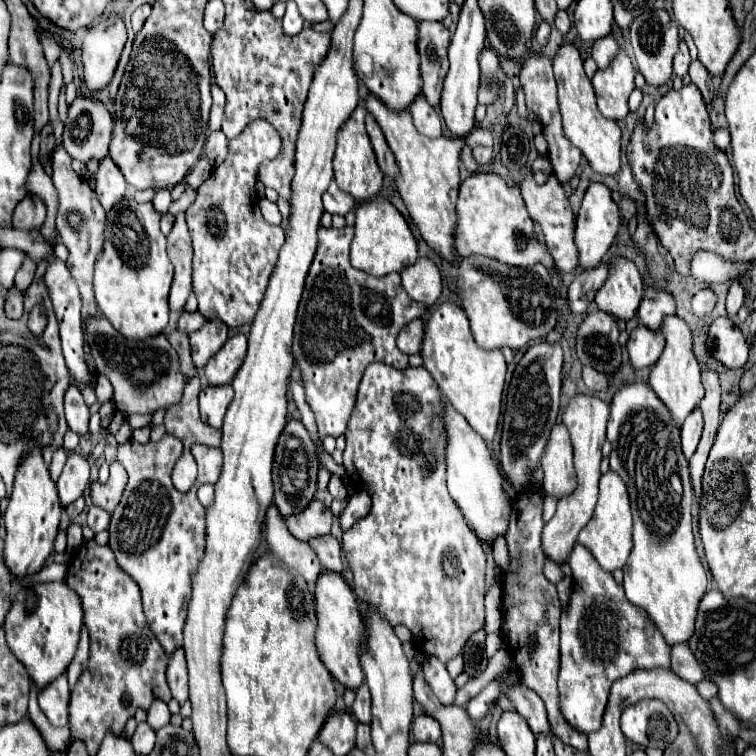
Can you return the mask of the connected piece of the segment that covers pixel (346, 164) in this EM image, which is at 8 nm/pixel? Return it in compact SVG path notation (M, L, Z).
M359 105L353 111L353 115L349 117L349 121L341 127L341 131L337 135L337 149L335 149L335 159L333 159L335 183L339 185L339 189L349 193L355 201L373 199L383 185L383 173L377 165L375 151L371 147L367 131L365 131L365 115L367 115L367 109Z

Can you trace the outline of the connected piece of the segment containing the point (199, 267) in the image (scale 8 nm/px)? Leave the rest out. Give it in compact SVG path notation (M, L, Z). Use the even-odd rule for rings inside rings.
M255 119L243 133L229 141L229 153L223 163L215 165L211 177L201 183L197 189L197 197L193 205L187 209L187 225L193 239L193 293L199 301L199 313L205 319L221 319L229 327L241 327L245 323L251 325L259 305L263 301L271 269L275 269L275 261L279 259L279 249L283 247L283 229L269 225L257 209L257 195L255 195L255 181L259 165L273 161L283 151L283 143L279 131L263 121Z

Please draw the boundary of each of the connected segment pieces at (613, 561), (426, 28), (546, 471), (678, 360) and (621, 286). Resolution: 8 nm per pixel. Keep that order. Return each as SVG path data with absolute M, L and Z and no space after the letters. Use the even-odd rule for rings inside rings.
M609 471L599 481L599 501L597 501L593 519L583 527L583 533L579 533L577 543L587 547L591 551L591 555L595 557L595 561L603 569L613 573L617 569L623 569L627 563L627 557L631 553L631 531L633 531L633 523L631 523L631 507L629 507L627 487L619 475Z
M421 21L419 23L419 57L421 57L421 77L423 77L423 95L433 107L439 105L443 77L447 73L447 47L451 35L447 27L439 21Z
M555 423L541 457L543 469L543 489L547 495L565 497L575 489L575 467L573 467L573 445L569 431L563 423Z
M665 317L661 331L665 335L665 351L651 369L649 385L657 393L657 397L669 407L673 419L677 425L683 425L685 417L695 409L699 399L703 397L703 385L701 385L701 371L697 357L693 353L693 333L685 319L681 317Z
M617 255L609 261L609 273L601 289L595 293L599 309L613 313L619 319L631 319L643 297L643 279L633 261Z

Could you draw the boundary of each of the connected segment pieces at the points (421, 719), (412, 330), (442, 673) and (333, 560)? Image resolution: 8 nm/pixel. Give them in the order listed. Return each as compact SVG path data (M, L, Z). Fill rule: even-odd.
M419 715L415 721L413 721L413 737L417 743L425 743L425 741L437 741L441 737L441 729L439 729L439 723L429 717L429 715Z
M415 319L409 325L405 325L397 337L399 351L405 355L419 353L421 345L423 345L423 333L425 333L425 327L423 327L421 319Z
M427 657L425 679L443 705L453 705L455 695L457 695L457 685L451 679L451 675L447 673L447 667L443 661L439 661L437 657Z
M315 537L315 541L307 541L311 543L311 549L315 549L315 555L319 557L321 565L325 569L331 571L341 571L343 563L341 563L341 545L335 537Z

